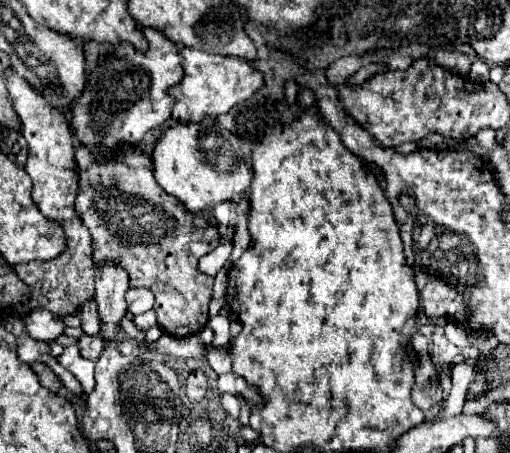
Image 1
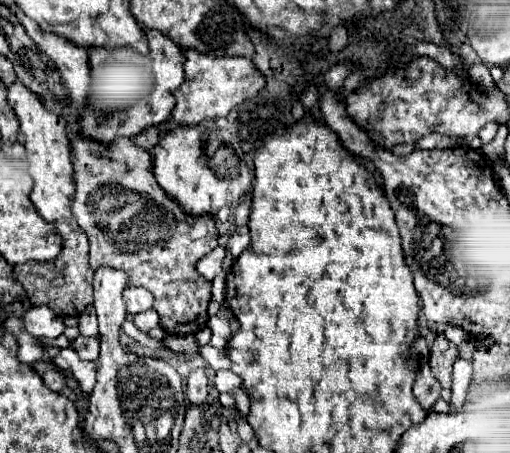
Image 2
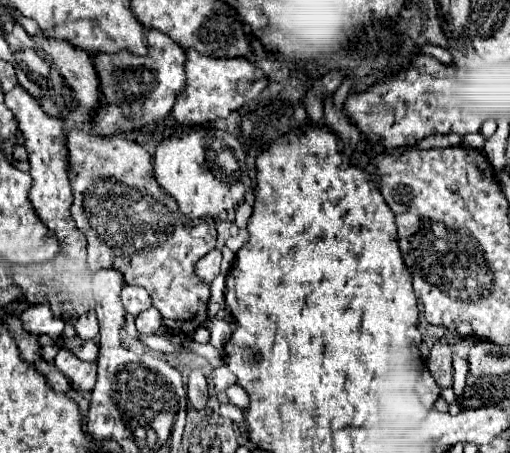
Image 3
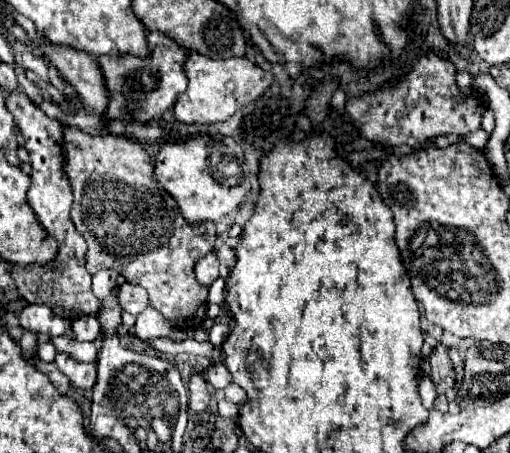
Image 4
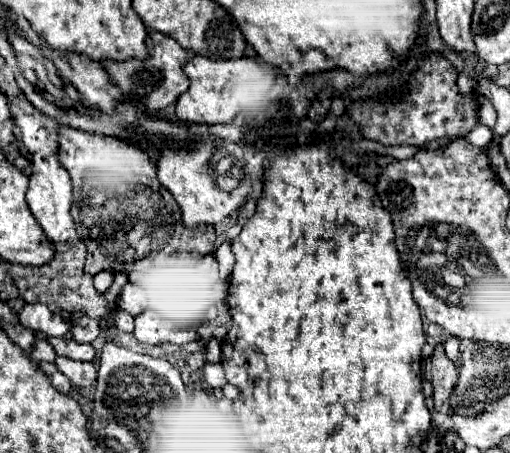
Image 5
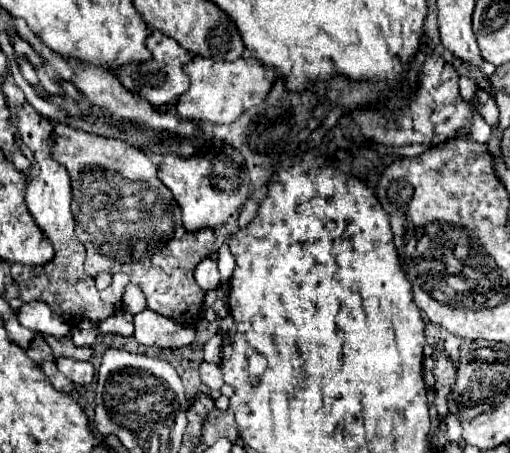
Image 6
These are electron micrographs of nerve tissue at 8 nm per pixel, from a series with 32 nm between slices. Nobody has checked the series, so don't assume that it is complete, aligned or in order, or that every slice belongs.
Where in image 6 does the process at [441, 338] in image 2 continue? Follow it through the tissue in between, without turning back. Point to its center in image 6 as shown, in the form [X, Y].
[445, 370]

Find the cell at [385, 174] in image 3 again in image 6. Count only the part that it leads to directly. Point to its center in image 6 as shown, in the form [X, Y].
[449, 213]

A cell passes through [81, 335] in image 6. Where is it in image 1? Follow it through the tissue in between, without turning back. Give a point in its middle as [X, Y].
[90, 314]

